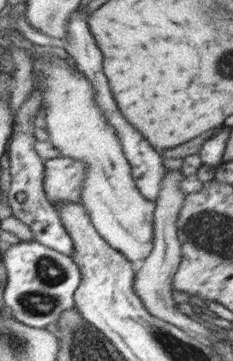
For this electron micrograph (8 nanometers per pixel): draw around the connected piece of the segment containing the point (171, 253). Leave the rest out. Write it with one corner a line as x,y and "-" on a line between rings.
180,170
168,171
165,179
160,186
160,194
155,201
154,214
154,249
150,256
143,261
140,270
135,274
134,290
141,298
141,304
159,320
168,322
177,328
182,329
189,335
196,337
202,343
211,345
210,329
194,320
191,320
186,314
177,311
176,302
172,298
173,278
178,272
178,267
182,262
182,244
178,240
178,215
182,211
182,203
186,194
180,190
180,183
184,181
184,175

